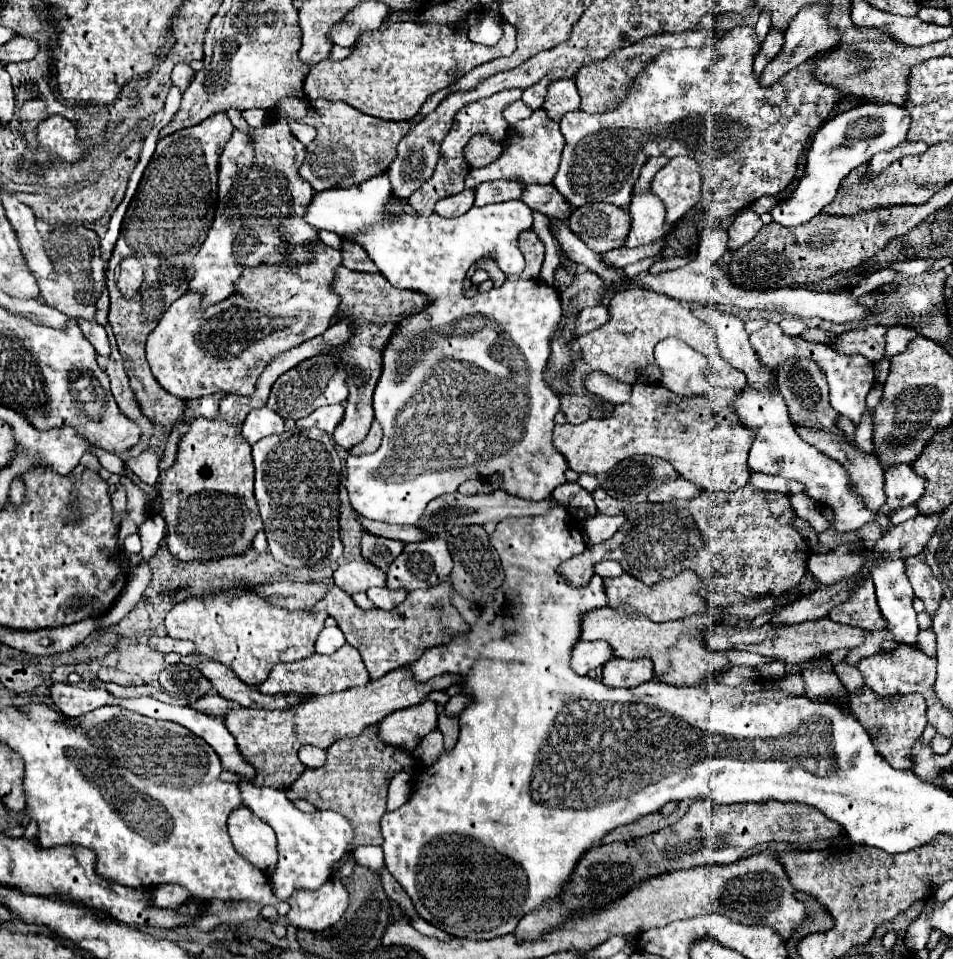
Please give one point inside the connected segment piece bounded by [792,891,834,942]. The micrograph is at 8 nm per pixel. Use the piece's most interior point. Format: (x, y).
(819, 920)

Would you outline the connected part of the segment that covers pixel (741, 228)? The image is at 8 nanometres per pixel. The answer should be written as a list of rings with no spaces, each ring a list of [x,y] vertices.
[[[751,207],[745,209],[743,213],[737,215],[737,219],[727,229],[727,233],[729,233],[729,247],[731,249],[739,249],[747,241],[751,241],[761,227],[763,227],[761,217]]]

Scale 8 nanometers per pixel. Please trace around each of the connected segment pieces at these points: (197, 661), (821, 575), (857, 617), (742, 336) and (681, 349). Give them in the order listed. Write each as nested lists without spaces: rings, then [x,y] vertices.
[[[193,651],[185,657],[181,657],[185,665],[191,665],[199,669],[217,689],[221,697],[227,701],[235,701],[241,707],[263,707],[263,709],[283,709],[293,707],[303,699],[303,695],[263,695],[255,687],[243,683],[239,677],[233,675],[231,669],[227,669],[223,663],[215,663],[215,659],[207,659],[205,655],[199,655],[199,651]]]
[[[835,547],[829,553],[813,553],[807,561],[807,569],[821,581],[821,585],[831,585],[851,575],[857,575],[863,567],[863,555],[859,551],[849,551],[851,547]]]
[[[865,581],[857,589],[853,589],[853,595],[843,603],[831,609],[829,617],[837,623],[845,623],[859,629],[883,629],[885,619],[879,615],[879,607],[875,601],[875,587],[871,581]]]
[[[715,305],[695,309],[693,313],[699,319],[703,319],[709,327],[715,329],[723,359],[747,375],[749,387],[763,389],[763,391],[775,389],[775,383],[771,383],[771,381],[775,381],[771,371],[767,371],[767,367],[763,367],[763,363],[759,363],[759,355],[755,355],[755,349],[751,347],[743,321],[737,315],[721,313],[715,309]]]
[[[663,339],[655,347],[655,359],[657,365],[663,371],[663,385],[671,389],[677,395],[705,395],[709,391],[709,383],[705,381],[707,371],[707,359],[693,351],[687,343],[681,339]]]

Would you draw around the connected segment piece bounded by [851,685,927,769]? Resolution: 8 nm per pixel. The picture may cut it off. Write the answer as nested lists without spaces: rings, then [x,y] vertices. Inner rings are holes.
[[[863,685],[851,701],[853,715],[859,719],[859,723],[867,729],[867,733],[873,737],[875,749],[889,761],[895,769],[907,769],[911,767],[909,755],[913,741],[923,733],[927,719],[925,719],[925,699],[921,695],[893,695],[887,699],[879,699],[873,691],[867,691]]]

